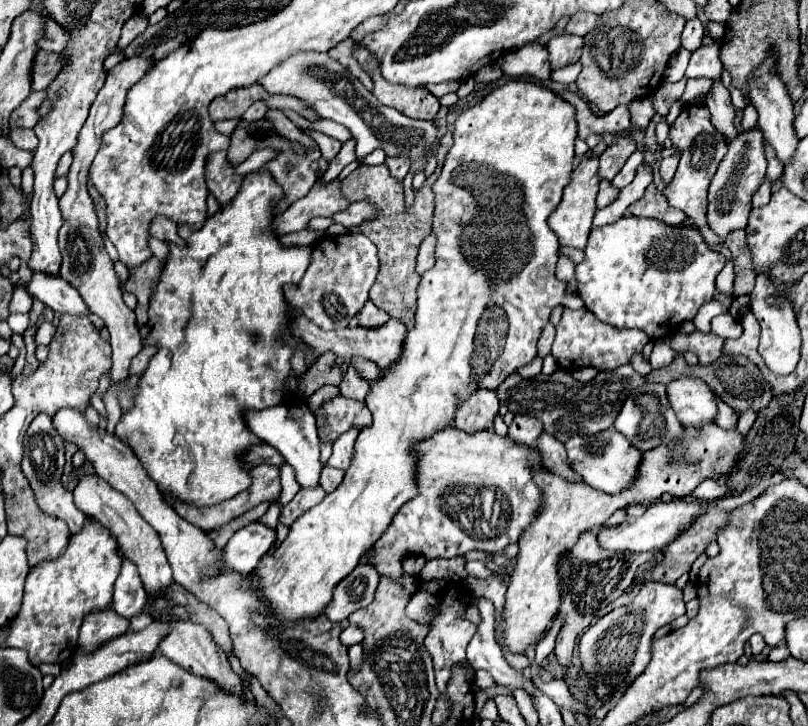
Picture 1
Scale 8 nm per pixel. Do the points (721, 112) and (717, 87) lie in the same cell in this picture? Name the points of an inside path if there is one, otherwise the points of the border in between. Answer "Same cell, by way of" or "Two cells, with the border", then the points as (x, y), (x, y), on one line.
Same cell, by way of (719, 100)

